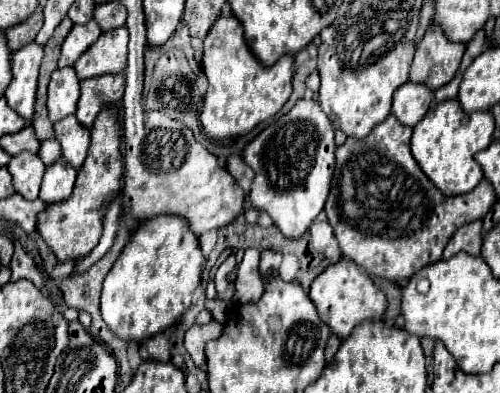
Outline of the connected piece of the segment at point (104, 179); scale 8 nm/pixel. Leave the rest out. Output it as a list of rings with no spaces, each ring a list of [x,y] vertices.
[[[104,109],[98,115],[98,121],[90,131],[90,147],[84,165],[78,169],[78,177],[74,183],[74,191],[68,199],[48,205],[36,223],[36,231],[46,241],[46,245],[54,251],[56,259],[62,263],[66,259],[82,259],[86,257],[100,239],[102,233],[102,213],[106,203],[114,197],[114,193],[122,185],[122,161],[120,161],[120,127],[118,117],[114,117],[114,109]]]

